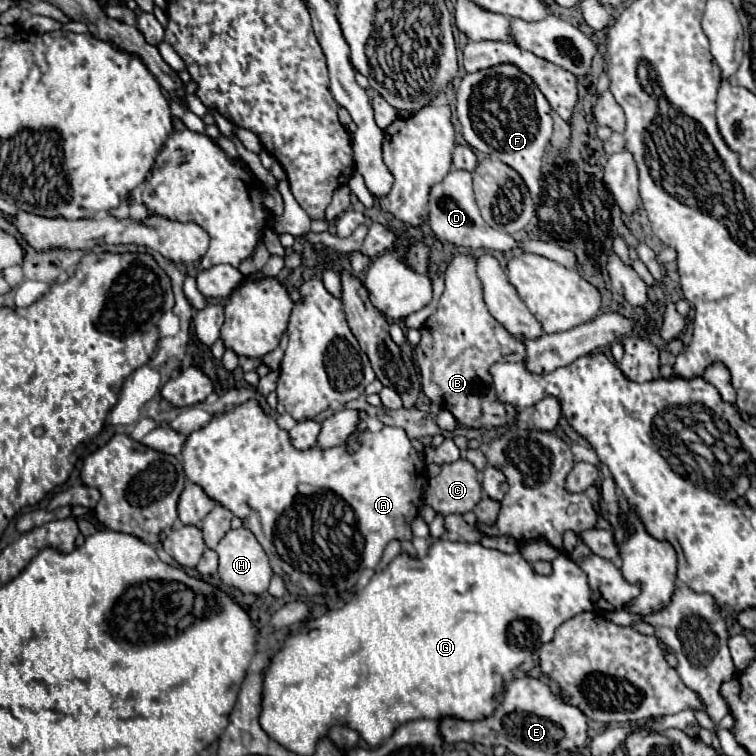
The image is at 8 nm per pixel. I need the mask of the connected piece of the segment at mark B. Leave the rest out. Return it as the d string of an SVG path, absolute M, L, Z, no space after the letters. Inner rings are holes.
M456 254L450 260L438 310L424 322L420 334L422 340L420 346L414 348L414 356L422 376L422 390L430 402L450 410L454 418L468 428L498 428L516 416L514 406L498 402L488 370L496 362L524 362L524 344L512 334L506 334L506 328L486 310L482 284L476 276L476 260L472 256Z

